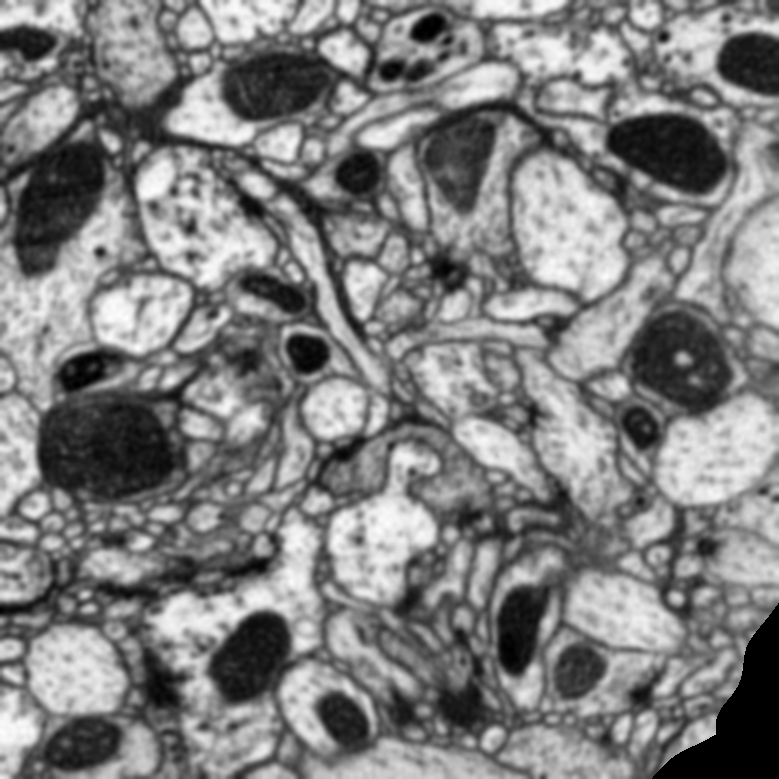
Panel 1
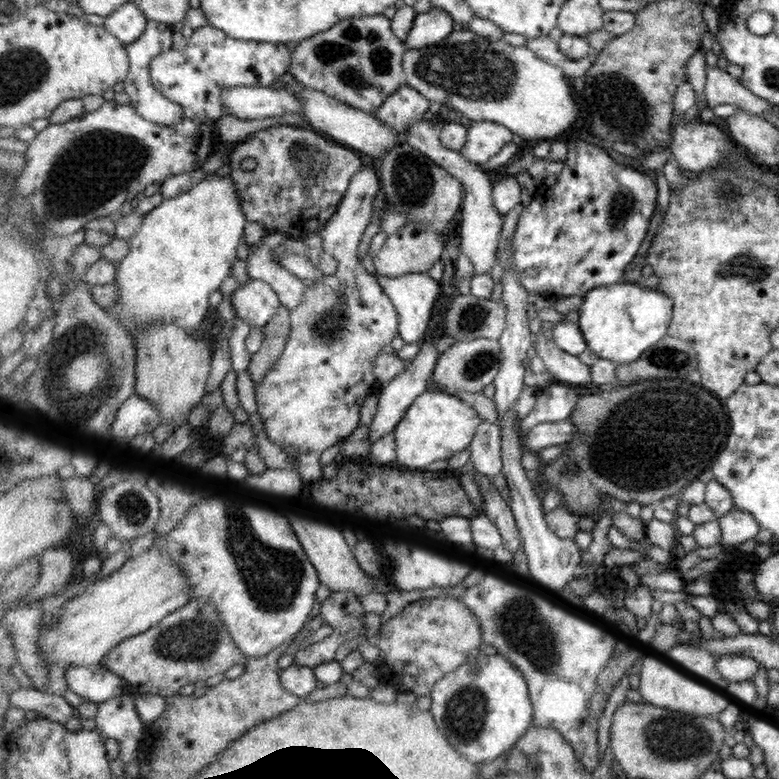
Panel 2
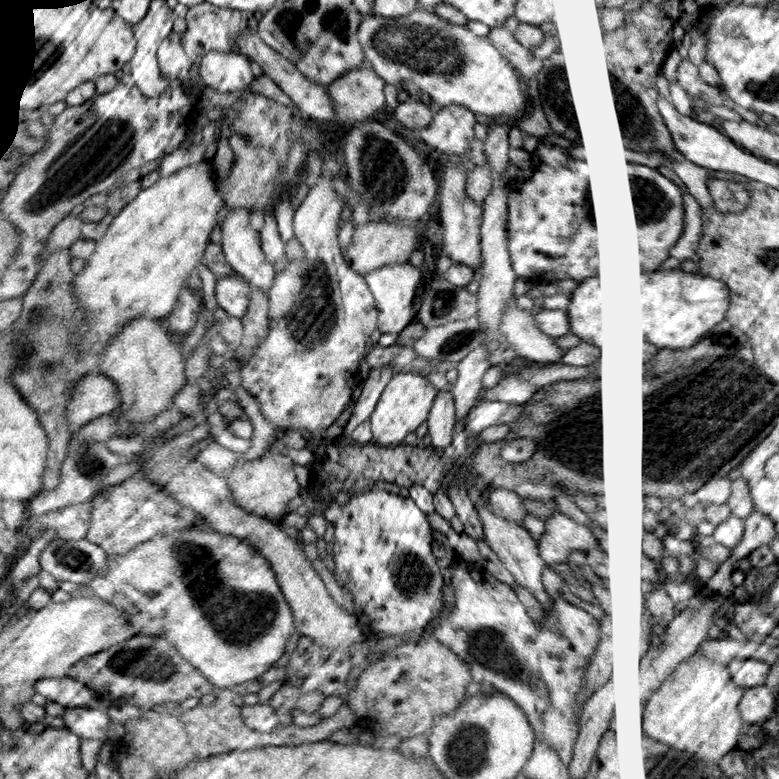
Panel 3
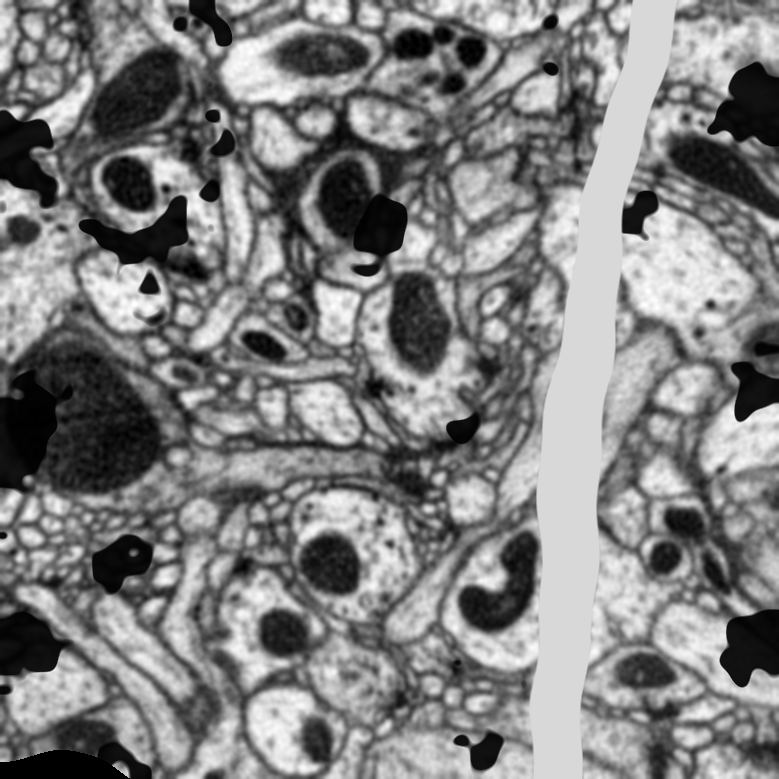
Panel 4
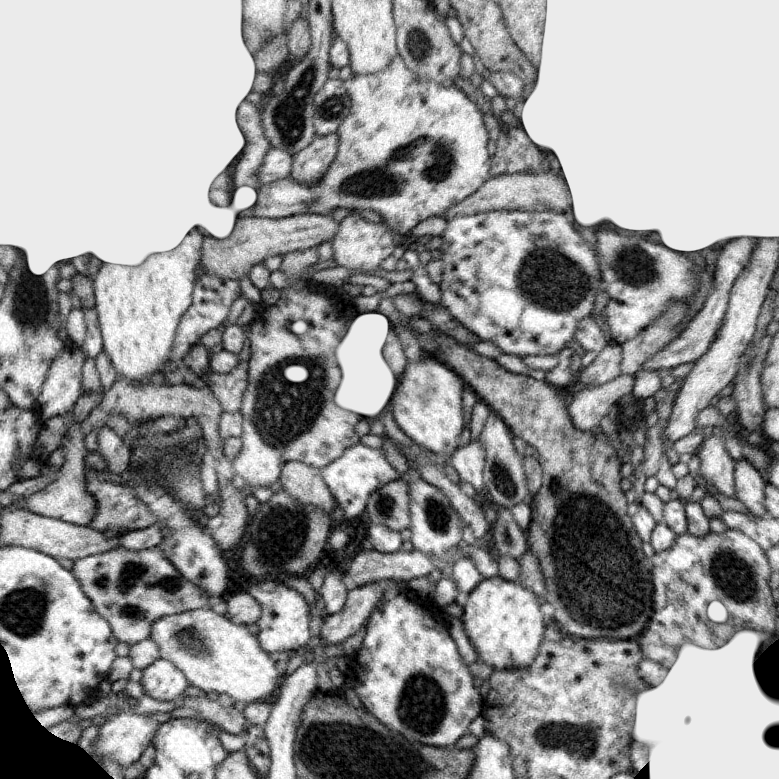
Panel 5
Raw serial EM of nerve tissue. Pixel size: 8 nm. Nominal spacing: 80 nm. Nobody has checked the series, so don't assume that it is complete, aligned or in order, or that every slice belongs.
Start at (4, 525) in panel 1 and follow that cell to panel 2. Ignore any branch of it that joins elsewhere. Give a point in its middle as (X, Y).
(736, 527)

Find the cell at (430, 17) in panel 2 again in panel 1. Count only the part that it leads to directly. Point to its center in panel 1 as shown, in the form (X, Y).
(340, 47)

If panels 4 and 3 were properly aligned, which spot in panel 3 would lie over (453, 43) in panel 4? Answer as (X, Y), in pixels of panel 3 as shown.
(300, 14)

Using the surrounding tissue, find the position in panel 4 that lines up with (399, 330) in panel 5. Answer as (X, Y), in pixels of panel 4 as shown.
(393, 454)

